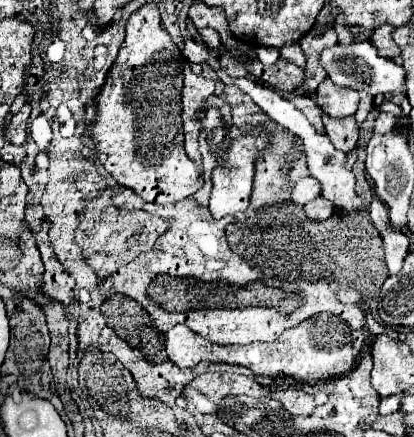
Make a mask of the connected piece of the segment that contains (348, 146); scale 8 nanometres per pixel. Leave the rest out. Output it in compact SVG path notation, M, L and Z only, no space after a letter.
M322 112L322 122L324 122L326 134L328 134L330 142L334 144L334 148L338 148L342 152L350 152L354 148L354 144L358 142L358 128L356 128L354 116L330 118L328 114Z

